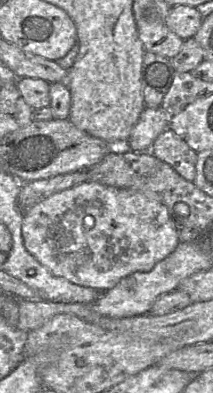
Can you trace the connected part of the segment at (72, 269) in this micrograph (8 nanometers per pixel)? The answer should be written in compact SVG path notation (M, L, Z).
M86 181L55 193L23 215L22 238L27 251L53 275L105 292L134 272L148 272L171 254L180 240L169 211L143 193Z

